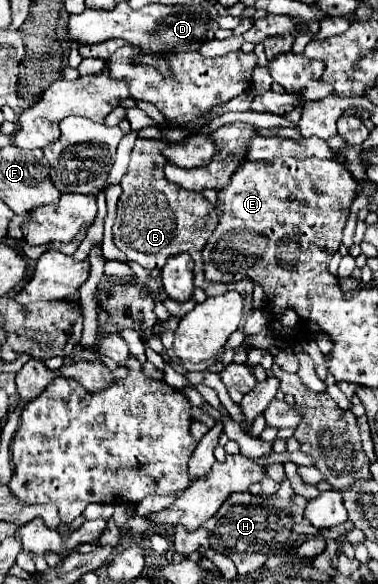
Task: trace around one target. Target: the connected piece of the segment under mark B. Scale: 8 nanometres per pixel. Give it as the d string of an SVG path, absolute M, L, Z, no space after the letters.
M139 138L135 142L129 170L121 180L123 194L117 204L113 242L121 252L125 252L129 260L141 264L153 276L161 272L167 256L175 256L181 252L191 254L191 258L195 260L195 288L201 288L209 296L209 292L215 292L215 288L203 276L201 250L217 228L219 216L215 212L215 206L201 192L189 192L163 176L163 168L169 162L169 158L163 154L163 150L167 148L171 148L167 140Z

